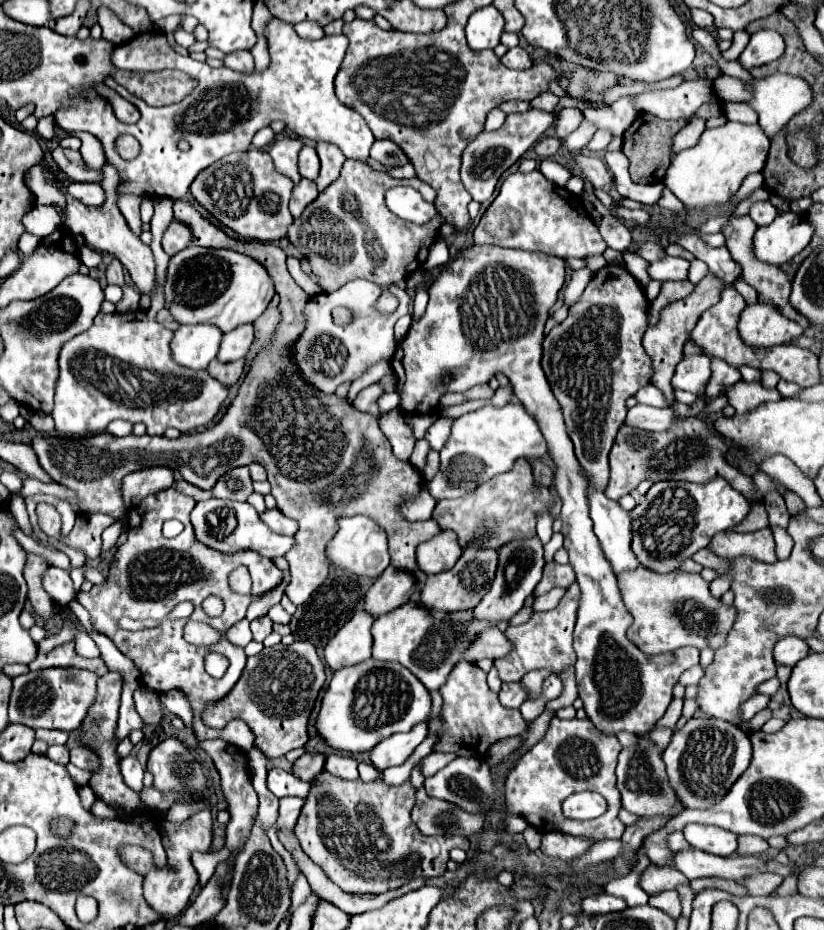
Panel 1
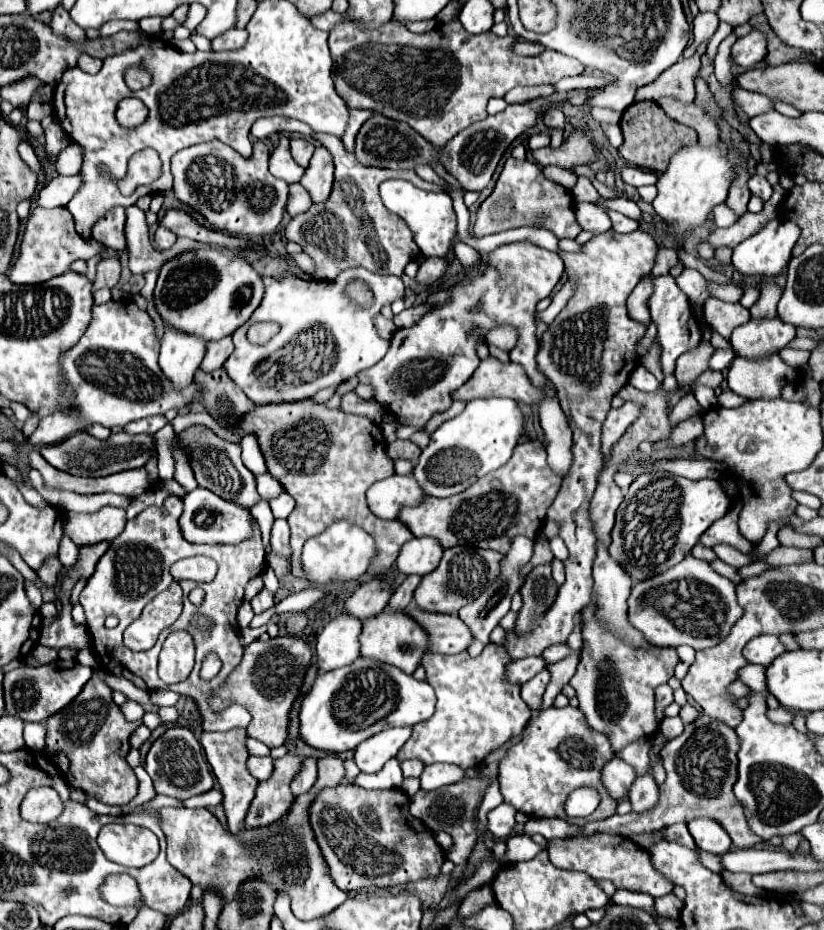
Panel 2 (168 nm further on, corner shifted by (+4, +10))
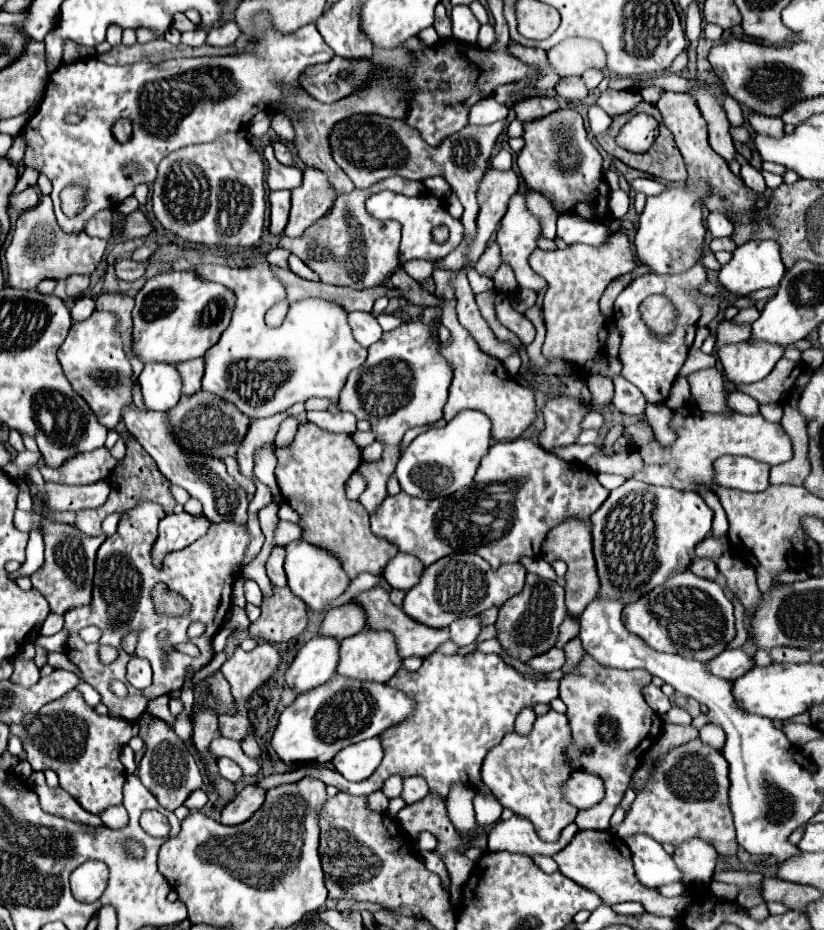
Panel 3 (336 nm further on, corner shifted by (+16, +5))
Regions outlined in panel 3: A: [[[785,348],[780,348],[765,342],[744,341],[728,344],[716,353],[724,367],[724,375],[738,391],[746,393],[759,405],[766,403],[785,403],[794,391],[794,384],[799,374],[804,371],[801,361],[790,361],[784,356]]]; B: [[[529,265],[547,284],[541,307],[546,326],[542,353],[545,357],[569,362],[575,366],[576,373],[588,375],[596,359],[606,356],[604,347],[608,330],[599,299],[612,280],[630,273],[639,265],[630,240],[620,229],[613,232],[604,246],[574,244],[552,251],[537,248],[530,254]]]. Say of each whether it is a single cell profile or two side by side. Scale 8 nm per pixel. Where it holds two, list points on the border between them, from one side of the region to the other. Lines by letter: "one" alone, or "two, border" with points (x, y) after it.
A: two, border (783, 356), (775, 363), (770, 372), (759, 380), (736, 386)
B: one

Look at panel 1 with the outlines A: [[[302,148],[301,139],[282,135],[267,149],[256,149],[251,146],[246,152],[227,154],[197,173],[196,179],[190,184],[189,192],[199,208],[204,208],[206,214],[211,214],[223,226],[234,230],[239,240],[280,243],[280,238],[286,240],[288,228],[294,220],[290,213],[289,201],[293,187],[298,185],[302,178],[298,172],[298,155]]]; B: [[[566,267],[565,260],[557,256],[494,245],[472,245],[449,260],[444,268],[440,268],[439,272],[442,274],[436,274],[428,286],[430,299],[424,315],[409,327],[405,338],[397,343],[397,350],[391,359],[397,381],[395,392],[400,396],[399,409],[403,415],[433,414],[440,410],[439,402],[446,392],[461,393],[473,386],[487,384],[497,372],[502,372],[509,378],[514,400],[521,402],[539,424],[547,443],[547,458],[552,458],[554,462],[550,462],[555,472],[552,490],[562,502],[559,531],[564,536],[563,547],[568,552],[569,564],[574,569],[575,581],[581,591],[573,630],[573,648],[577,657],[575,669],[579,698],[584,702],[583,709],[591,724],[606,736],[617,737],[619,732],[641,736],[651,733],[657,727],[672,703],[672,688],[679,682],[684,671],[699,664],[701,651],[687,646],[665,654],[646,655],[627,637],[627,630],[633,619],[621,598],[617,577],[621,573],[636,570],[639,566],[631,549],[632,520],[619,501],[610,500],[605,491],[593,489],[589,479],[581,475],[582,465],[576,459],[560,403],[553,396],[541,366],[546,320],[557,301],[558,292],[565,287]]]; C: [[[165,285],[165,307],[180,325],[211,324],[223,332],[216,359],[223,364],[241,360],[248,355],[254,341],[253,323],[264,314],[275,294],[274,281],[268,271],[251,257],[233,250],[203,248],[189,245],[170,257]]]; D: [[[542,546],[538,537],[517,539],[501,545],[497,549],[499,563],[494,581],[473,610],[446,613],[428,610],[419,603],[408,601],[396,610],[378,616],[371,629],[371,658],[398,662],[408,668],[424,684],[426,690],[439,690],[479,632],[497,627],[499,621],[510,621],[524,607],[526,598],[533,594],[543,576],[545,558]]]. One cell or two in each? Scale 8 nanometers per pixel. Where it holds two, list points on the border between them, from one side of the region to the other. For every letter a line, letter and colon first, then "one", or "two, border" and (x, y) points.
A: two, border (267, 149), (266, 151), (271, 158), (273, 167), (285, 175), (294, 185)
B: two, border (589, 485), (586, 491), (593, 533), (611, 571), (617, 576)
C: two, border (252, 323), (241, 324), (223, 334)
D: two, border (472, 610), (472, 615), (476, 619), (485, 620), (491, 626)

